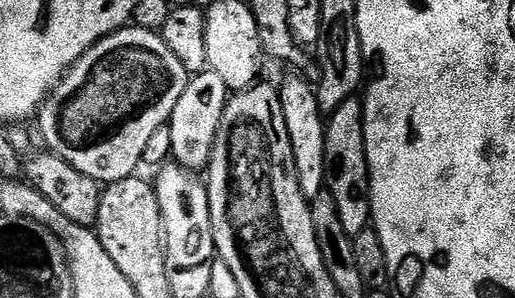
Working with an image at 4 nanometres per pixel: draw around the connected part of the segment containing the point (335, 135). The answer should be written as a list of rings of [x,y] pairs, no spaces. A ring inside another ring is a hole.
[[[358,96],[348,98],[325,122],[325,187],[333,195],[333,203],[337,203],[341,227],[345,227],[351,238],[356,237],[371,225],[371,176],[365,151],[362,100]]]

